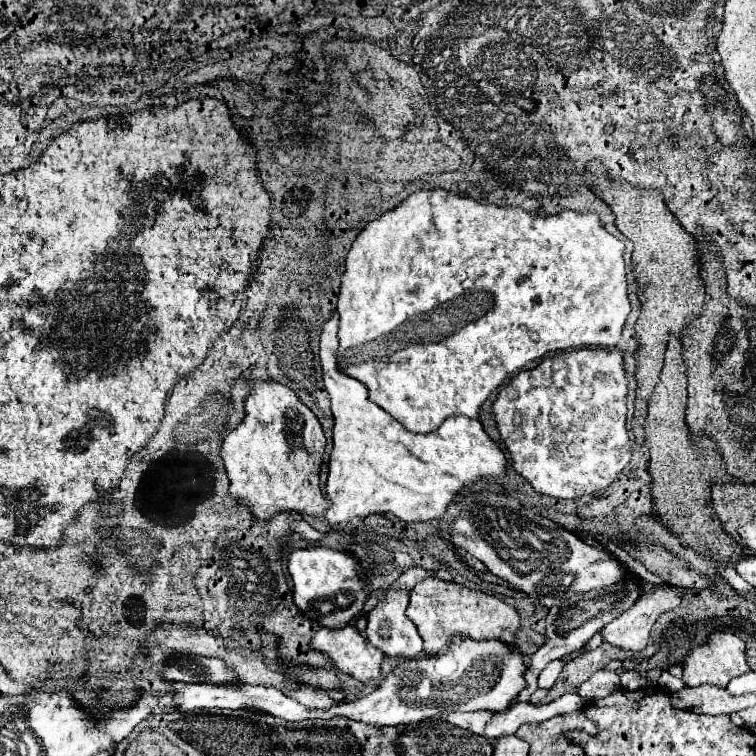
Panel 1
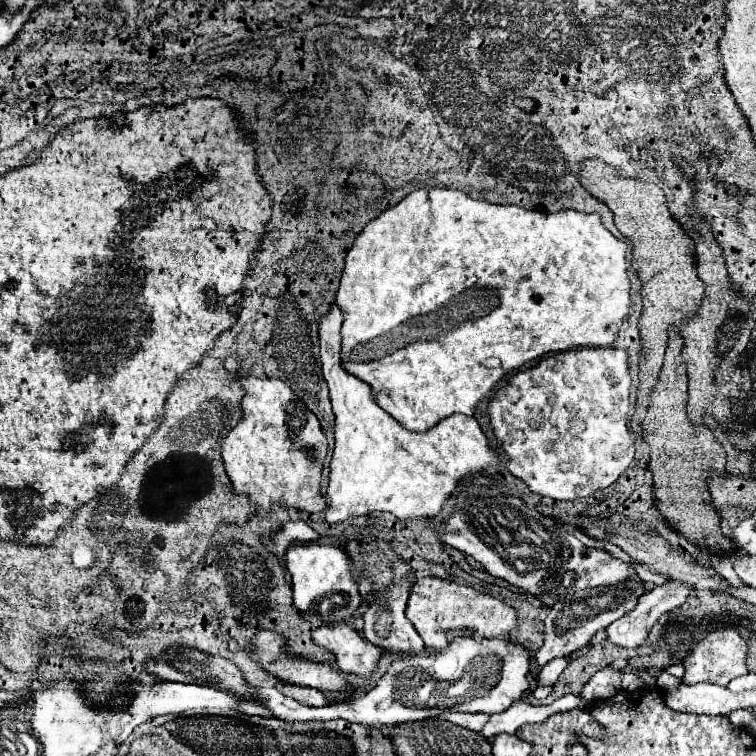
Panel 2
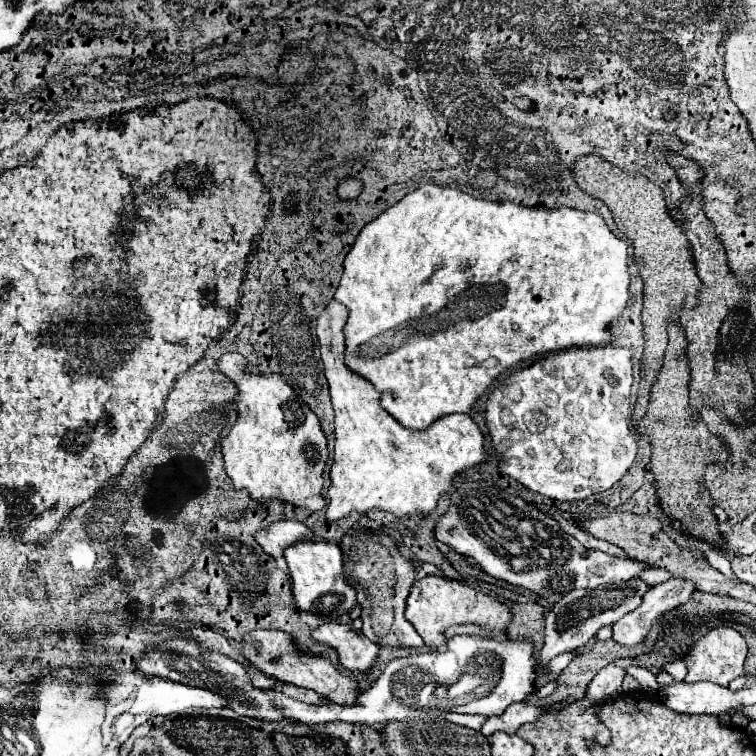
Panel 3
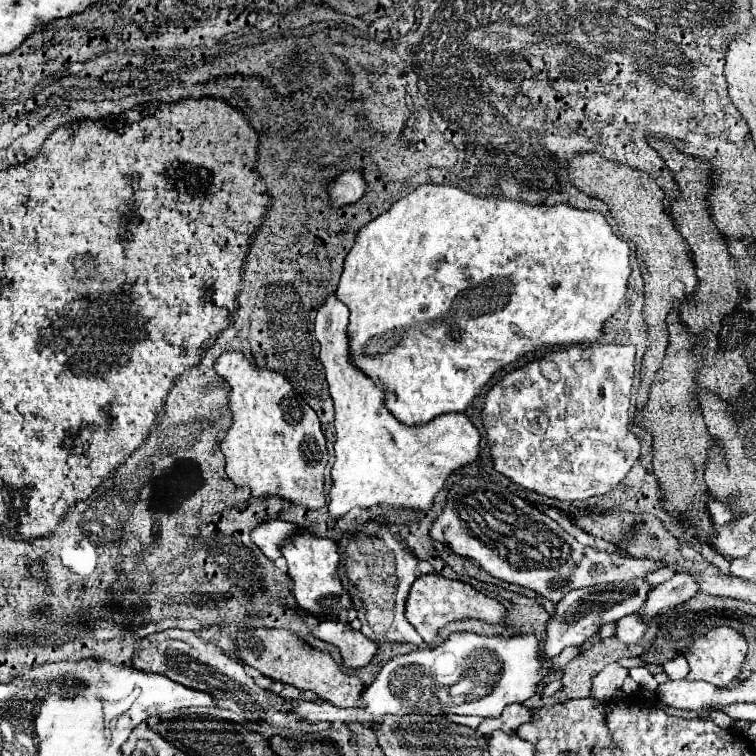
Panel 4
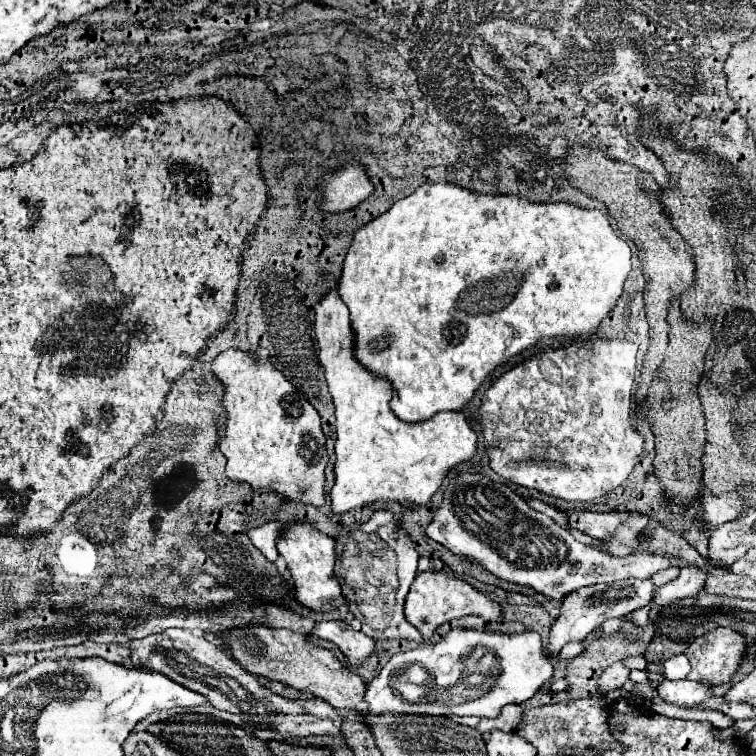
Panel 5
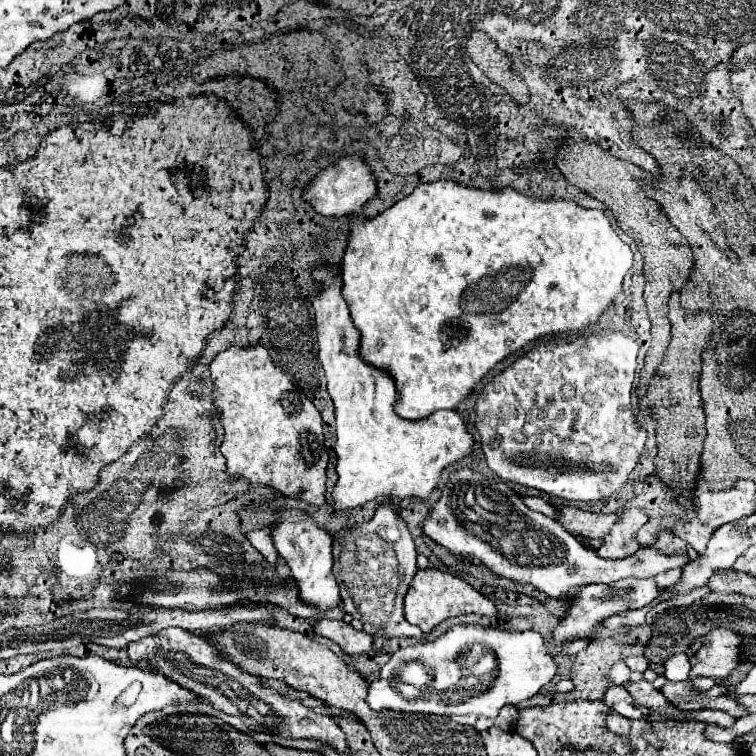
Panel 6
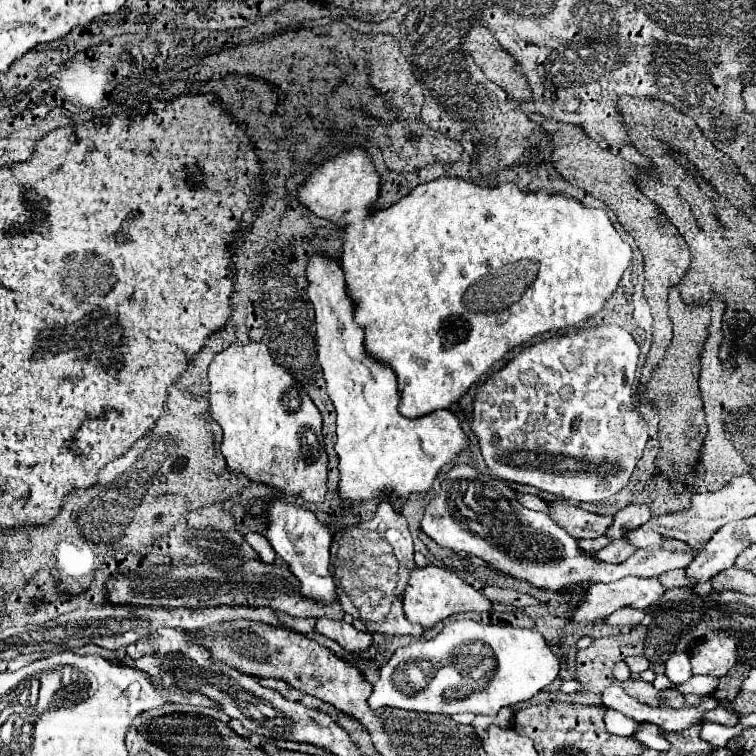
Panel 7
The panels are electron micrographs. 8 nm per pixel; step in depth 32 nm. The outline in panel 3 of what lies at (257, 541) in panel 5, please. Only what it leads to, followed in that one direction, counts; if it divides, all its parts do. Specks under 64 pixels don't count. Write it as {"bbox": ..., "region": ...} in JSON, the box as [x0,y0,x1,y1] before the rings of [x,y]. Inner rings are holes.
{"bbox":[256,520,314,558],"region":[[[292,520],[276,522],[270,528],[260,530],[256,534],[258,544],[264,548],[264,552],[268,552],[274,558],[282,558],[288,544],[298,542],[298,540],[312,540],[312,538],[314,534],[308,526],[304,526],[302,522],[292,522]]]}

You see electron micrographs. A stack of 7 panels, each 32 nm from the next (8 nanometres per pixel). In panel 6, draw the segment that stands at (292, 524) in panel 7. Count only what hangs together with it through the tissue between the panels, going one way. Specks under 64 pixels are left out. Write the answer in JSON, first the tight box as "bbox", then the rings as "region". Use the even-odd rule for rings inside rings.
{"bbox":[272,510,342,612],"region":[[[282,510],[282,520],[276,522],[272,534],[274,534],[274,546],[278,554],[286,560],[286,564],[292,570],[292,578],[298,584],[300,600],[322,612],[340,606],[342,598],[340,598],[338,582],[334,580],[332,574],[332,564],[334,564],[332,536],[322,528],[318,528],[318,524],[306,512],[300,510]]]}

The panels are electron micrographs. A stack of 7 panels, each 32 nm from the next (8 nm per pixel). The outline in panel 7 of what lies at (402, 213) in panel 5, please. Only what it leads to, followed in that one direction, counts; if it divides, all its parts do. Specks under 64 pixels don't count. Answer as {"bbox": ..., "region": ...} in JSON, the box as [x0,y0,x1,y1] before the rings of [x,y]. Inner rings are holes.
{"bbox":[298,148,632,418],"region":[[[356,148],[352,152],[342,152],[340,156],[324,162],[316,172],[312,172],[310,178],[306,180],[306,184],[300,186],[298,198],[316,216],[328,218],[332,222],[334,222],[334,212],[340,210],[338,222],[344,226],[342,270],[344,270],[344,278],[346,278],[346,294],[354,302],[354,320],[364,330],[364,350],[368,352],[368,356],[372,360],[380,360],[380,364],[388,364],[396,372],[398,392],[400,392],[398,412],[406,418],[420,418],[434,410],[454,406],[480,380],[480,376],[484,376],[484,372],[488,372],[494,366],[494,362],[498,362],[512,348],[530,342],[534,336],[540,336],[546,332],[568,330],[568,328],[574,328],[574,330],[582,328],[594,314],[598,314],[604,308],[608,298],[614,296],[624,270],[632,262],[630,246],[614,230],[606,212],[598,210],[598,208],[586,208],[574,198],[562,198],[556,194],[548,196],[546,192],[524,194],[514,184],[482,188],[482,186],[476,186],[476,184],[470,184],[470,182],[464,182],[458,178],[438,178],[438,180],[416,186],[406,198],[398,200],[394,206],[390,206],[382,212],[368,214],[370,204],[378,198],[378,186],[380,186],[380,178],[374,170],[372,160],[368,158],[366,150]],[[506,304],[508,304],[508,308],[504,308],[504,312],[492,312],[492,316],[488,316],[490,306],[506,306]]]}

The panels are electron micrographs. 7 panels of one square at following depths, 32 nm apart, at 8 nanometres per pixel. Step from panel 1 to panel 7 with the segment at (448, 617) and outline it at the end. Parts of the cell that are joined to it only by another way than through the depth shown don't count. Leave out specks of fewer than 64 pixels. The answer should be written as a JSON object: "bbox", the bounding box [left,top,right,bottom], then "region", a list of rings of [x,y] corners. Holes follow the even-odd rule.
{"bbox":[404,566,492,630],"region":[[[424,566],[412,572],[408,588],[404,590],[404,614],[410,622],[420,624],[424,630],[442,622],[448,616],[456,616],[460,612],[486,612],[492,614],[492,602],[474,590],[470,584],[460,580],[454,572],[444,570],[440,566]]]}

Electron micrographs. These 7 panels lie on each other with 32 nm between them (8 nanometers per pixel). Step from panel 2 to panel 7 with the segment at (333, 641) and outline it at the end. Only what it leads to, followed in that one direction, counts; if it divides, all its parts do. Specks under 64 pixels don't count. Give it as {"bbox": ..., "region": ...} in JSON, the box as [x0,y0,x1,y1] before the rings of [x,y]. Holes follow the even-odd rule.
{"bbox":[316,618,372,654],"region":[[[320,618],[316,622],[316,632],[332,638],[338,642],[344,650],[352,654],[366,652],[372,644],[372,634],[368,632],[358,632],[352,624],[346,624],[344,620],[330,620],[330,618]]]}

